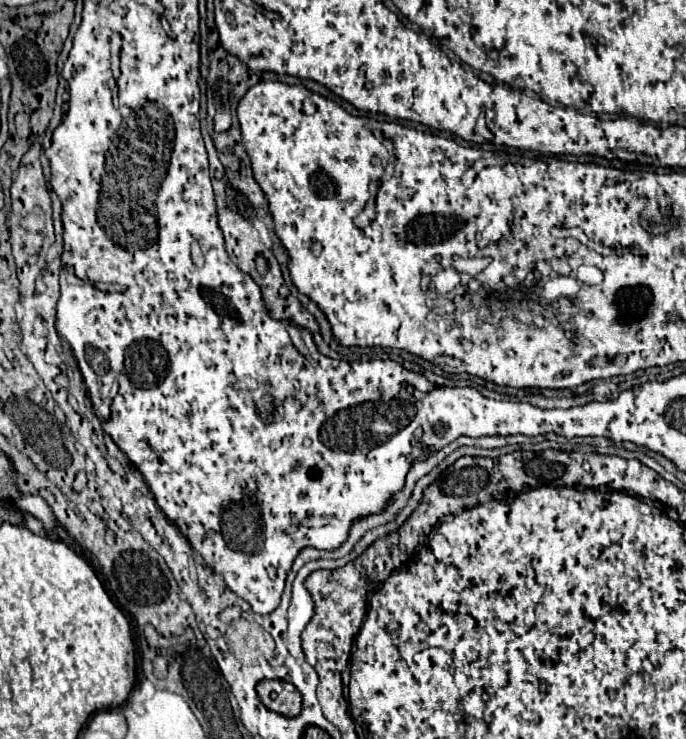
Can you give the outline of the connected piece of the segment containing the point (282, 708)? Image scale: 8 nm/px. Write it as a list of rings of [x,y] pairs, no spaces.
[[[263,680],[257,684],[257,694],[269,710],[285,714],[287,718],[295,718],[303,708],[301,694],[291,682]]]

